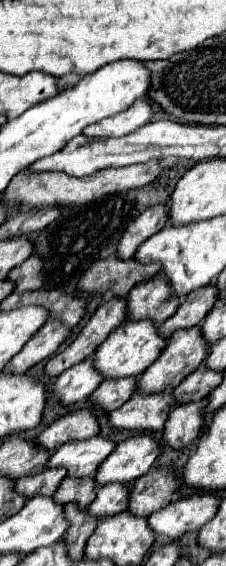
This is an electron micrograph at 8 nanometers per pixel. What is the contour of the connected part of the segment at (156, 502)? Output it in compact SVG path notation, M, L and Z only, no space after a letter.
M155 468L129 486L127 510L133 516L147 518L171 502L171 494L175 492L175 488L177 482L171 468Z

